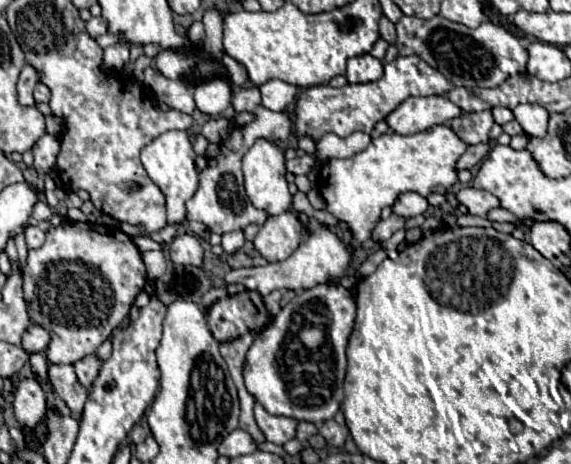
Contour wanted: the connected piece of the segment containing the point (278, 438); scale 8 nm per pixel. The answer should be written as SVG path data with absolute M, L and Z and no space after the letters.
M260 404L254 406L254 416L256 416L258 428L262 430L262 434L266 436L268 442L282 446L284 442L288 442L296 436L296 420L292 420L292 418L272 416Z

